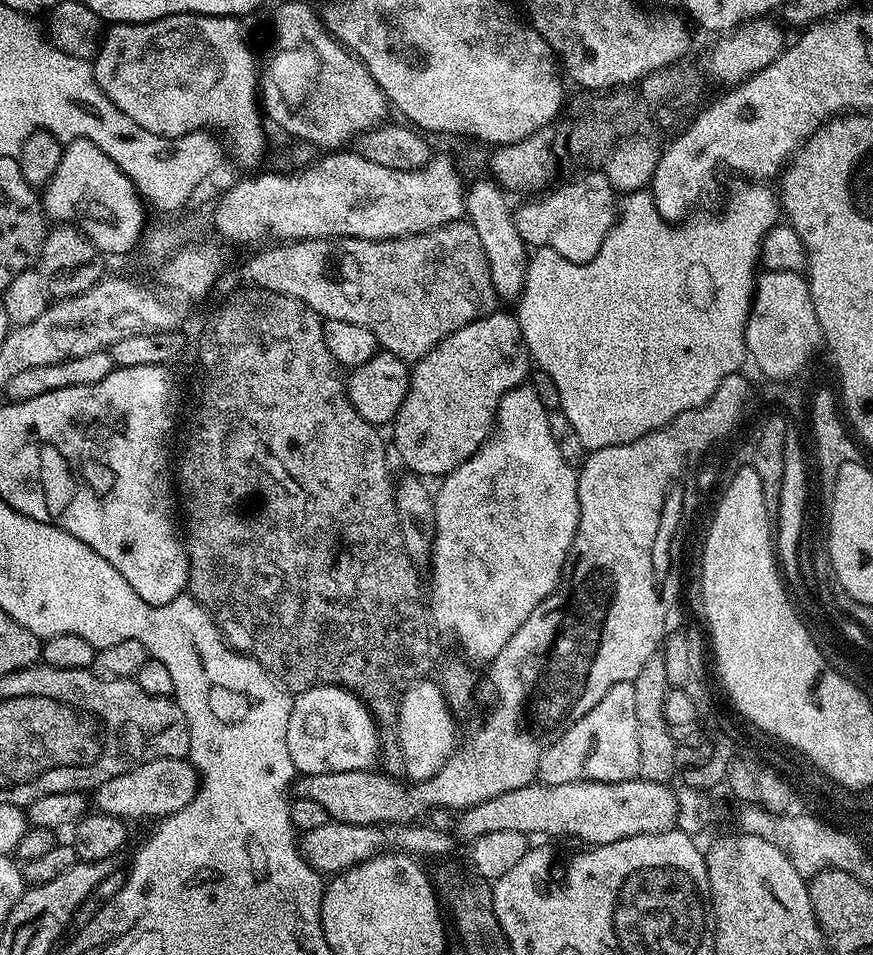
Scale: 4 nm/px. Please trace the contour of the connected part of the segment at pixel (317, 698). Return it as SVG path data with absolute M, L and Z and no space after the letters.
M333 684L308 688L293 699L286 746L297 773L326 774L342 770L372 770L377 767L381 731L367 704L354 692Z

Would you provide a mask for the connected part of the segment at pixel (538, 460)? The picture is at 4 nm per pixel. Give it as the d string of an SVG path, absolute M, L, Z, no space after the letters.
M531 383L519 384L514 390L507 392L496 407L496 422L492 430L492 435L484 441L484 445L479 448L473 456L462 466L458 466L450 475L443 477L439 481L440 489L437 487L434 492L436 502L436 537L432 547L432 596L430 592L430 620L440 632L445 632L448 636L453 636L460 643L460 648L465 652L463 655L469 661L484 660L491 662L496 655L514 638L518 626L530 618L534 606L538 606L544 599L552 595L552 591L559 584L561 576L564 574L564 563L568 557L568 552L574 542L574 534L578 530L580 521L580 507L578 506L578 486L576 478L577 469L562 458L562 453L558 451L558 445L554 443L554 438L550 438L550 426L548 425L549 409L538 402L538 394L534 391Z

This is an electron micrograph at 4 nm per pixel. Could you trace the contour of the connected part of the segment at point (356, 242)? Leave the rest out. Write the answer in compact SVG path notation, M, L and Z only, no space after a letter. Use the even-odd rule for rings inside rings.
M467 222L444 224L422 234L399 236L393 240L367 240L337 236L334 240L297 240L280 242L277 248L256 252L240 268L245 285L264 288L290 298L298 298L324 320L354 322L374 334L383 351L415 362L438 347L445 338L475 320L497 311L498 297L490 282L490 262L482 250L478 230Z

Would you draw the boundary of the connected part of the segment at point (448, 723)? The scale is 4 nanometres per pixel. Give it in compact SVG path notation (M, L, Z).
M425 678L414 682L400 697L400 713L396 719L396 740L400 743L400 756L404 760L403 775L409 781L429 780L446 766L446 762L456 751L456 726L452 722L454 714L448 706L439 683Z

